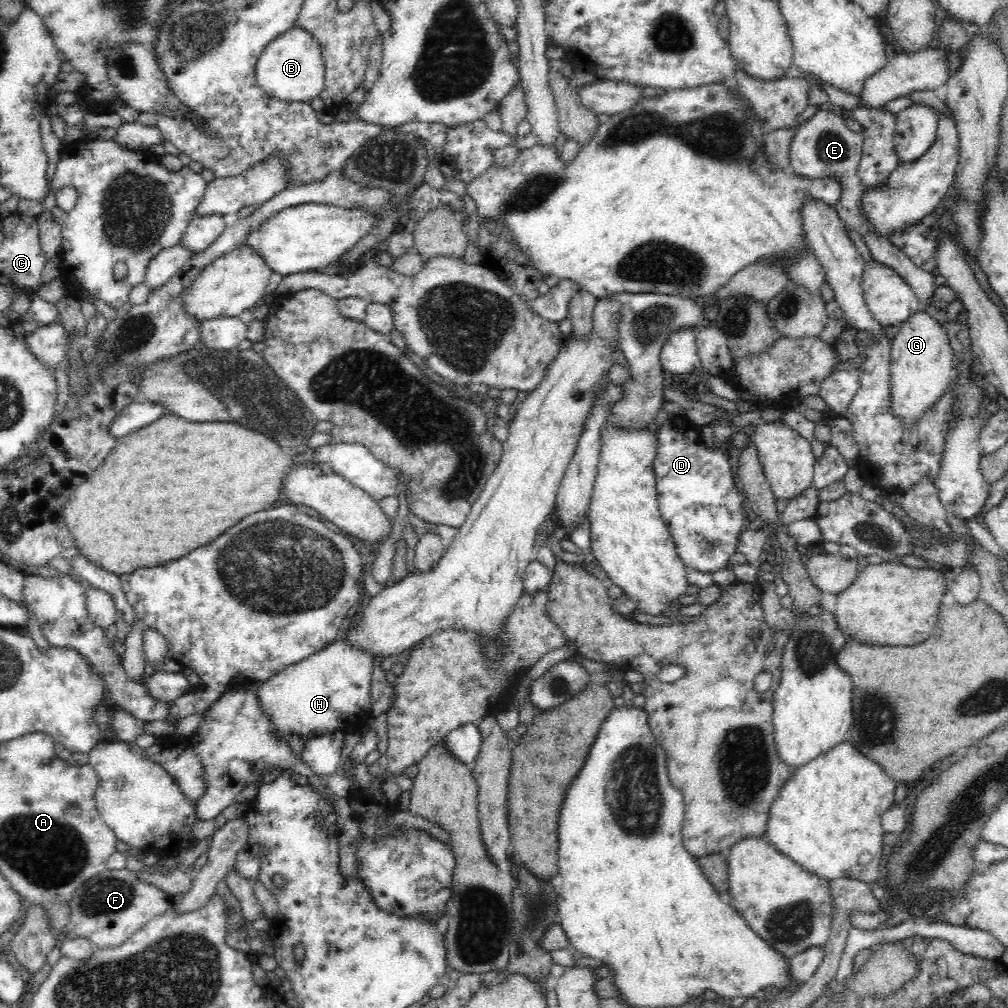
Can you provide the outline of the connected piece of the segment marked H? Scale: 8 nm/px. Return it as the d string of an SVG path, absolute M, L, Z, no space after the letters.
M339 638L314 655L308 656L306 660L286 668L284 672L278 672L278 675L263 682L258 689L259 703L270 717L270 723L274 725L278 735L286 739L292 734L306 738L314 734L333 732L335 729L340 729L345 734L360 731L369 725L371 718L371 660L370 653L353 646L347 639Z

